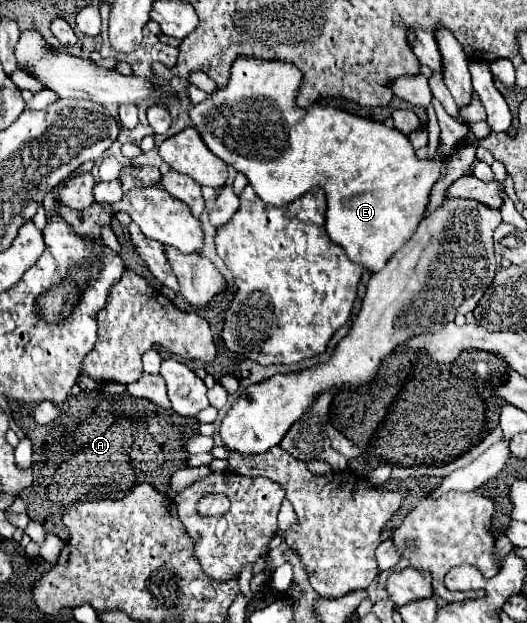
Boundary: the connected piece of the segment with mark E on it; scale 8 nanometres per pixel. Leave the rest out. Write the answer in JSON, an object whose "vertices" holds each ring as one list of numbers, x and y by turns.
{"vertices":[[236,59,228,85,194,105,190,109,190,119,208,149,224,163,244,173,262,201,280,207,292,203,316,185,322,187,328,201,328,237,346,251,352,263,362,265,372,273,380,271,380,265,386,265,396,249,406,245,422,221,428,209,430,191,440,179,440,163,434,159,418,159,408,137,384,123,334,107,296,107,294,93,298,91,300,81,302,73,288,61]]}

